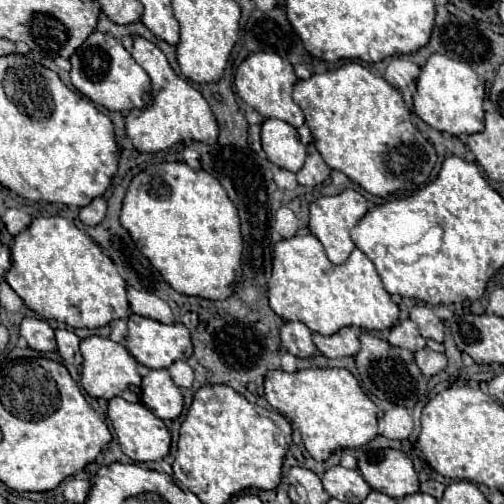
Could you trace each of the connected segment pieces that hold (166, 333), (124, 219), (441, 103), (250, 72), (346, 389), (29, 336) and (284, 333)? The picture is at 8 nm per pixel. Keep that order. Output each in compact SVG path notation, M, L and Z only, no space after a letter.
M132 314L128 320L128 338L126 338L128 352L136 358L136 362L144 364L150 370L168 368L176 360L188 360L192 356L192 342L190 332L184 324L162 324L138 314Z
M164 162L142 170L128 186L122 202L120 224L130 232L138 250L176 292L206 300L226 300L234 292L232 284L240 272L238 268L242 256L240 218L226 190L206 170L192 170L184 162Z
M432 54L422 66L418 78L418 90L414 94L414 112L434 130L448 132L452 136L476 134L484 130L484 82L466 64L442 54Z
M256 52L250 54L236 70L234 84L238 88L238 96L252 106L256 112L260 112L264 118L278 118L288 122L294 128L300 128L304 124L304 114L300 106L292 100L294 84L298 82L298 76L294 74L294 68L288 60L280 58L274 52Z
M308 368L294 374L270 370L264 380L264 392L268 404L300 430L306 450L318 462L330 458L338 448L360 448L378 436L376 406L344 368Z
M24 318L20 324L20 336L24 336L28 346L36 352L54 352L56 350L54 330L46 320Z
M286 322L280 328L280 338L282 346L296 358L310 358L316 352L316 346L312 342L312 332L302 322Z

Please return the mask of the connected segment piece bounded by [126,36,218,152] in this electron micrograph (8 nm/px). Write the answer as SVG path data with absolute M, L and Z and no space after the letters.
M136 36L132 56L146 70L154 86L152 104L142 110L132 110L126 116L126 136L132 140L134 148L138 152L162 152L184 140L214 144L218 140L218 124L208 102L170 68L164 52L156 44Z

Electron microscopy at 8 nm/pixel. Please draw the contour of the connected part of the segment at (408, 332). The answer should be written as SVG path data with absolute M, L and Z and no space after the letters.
M410 318L400 322L400 324L396 324L390 330L388 342L392 346L398 346L398 348L404 348L404 350L410 350L410 352L422 350L426 346L426 340L418 334L418 328L414 326L414 322L410 322Z

